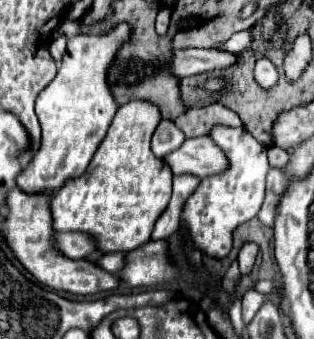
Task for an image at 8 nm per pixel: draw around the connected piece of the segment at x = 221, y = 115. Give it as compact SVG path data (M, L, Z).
M212 103L208 107L200 109L188 109L184 115L174 119L176 127L186 135L186 137L200 137L208 135L212 127L216 125L226 125L226 127L239 127L242 125L240 117L234 111L228 111L220 103Z

